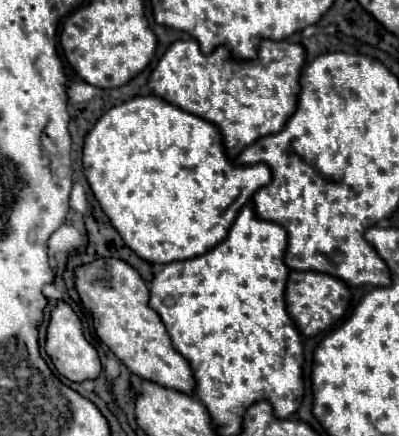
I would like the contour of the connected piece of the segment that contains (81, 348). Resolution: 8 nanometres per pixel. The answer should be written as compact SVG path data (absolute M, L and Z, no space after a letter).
M60 303L52 311L50 325L48 325L48 331L46 331L46 353L50 355L50 359L52 359L54 367L58 369L58 373L64 375L70 381L76 381L76 383L82 383L86 379L96 379L102 371L100 357L98 357L96 349L84 337L82 321L74 313L74 309L66 303Z

